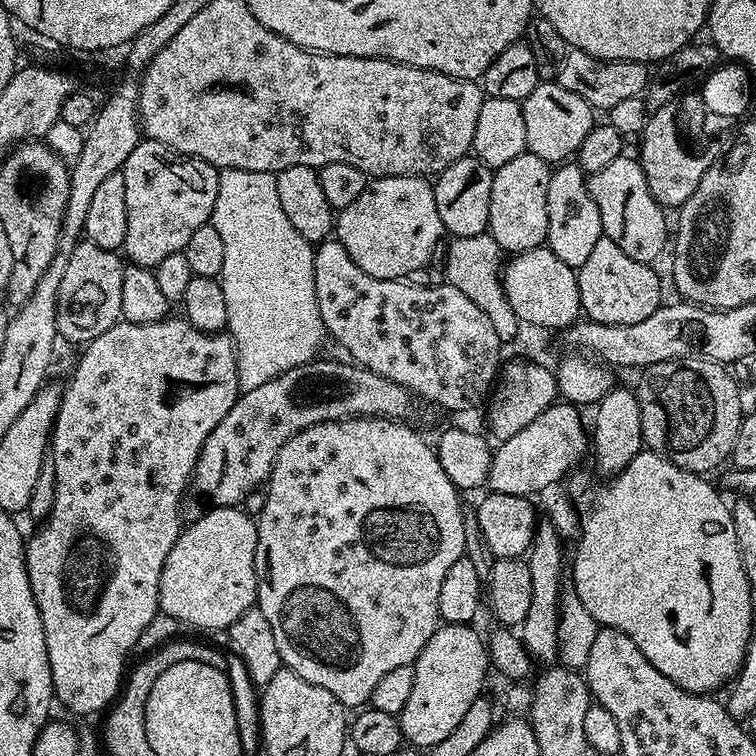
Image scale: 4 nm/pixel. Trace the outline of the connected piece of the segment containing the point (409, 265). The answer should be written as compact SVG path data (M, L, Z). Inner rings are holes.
M382 176L369 179L361 196L350 202L350 206L339 209L334 220L335 239L346 246L346 254L350 254L350 258L359 268L366 270L366 274L383 280L402 280L411 277L411 272L426 267L440 244L440 236L444 235L442 218L438 218L434 187L423 176Z

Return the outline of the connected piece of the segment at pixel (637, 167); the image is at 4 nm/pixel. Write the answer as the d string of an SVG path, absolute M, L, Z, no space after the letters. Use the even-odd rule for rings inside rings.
M622 154L610 162L603 170L588 176L590 198L594 198L594 206L598 206L598 214L602 214L602 230L604 235L615 242L625 254L630 254L643 264L652 264L664 252L664 243L670 240L670 220L666 217L666 209L650 194L650 186L646 186L646 174L642 170L639 159Z

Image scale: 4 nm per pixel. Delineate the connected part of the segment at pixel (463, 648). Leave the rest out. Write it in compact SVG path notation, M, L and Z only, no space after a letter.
M441 623L412 665L414 687L398 719L405 741L413 749L427 750L442 742L485 691L484 675L490 672L490 657L485 637L474 629L472 624Z

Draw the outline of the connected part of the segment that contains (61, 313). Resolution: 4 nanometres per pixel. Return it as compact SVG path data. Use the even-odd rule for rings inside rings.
M87 238L72 247L66 262L66 274L62 274L62 286L58 286L56 303L56 331L61 341L73 340L77 346L83 346L121 323L125 267L125 261L116 252L102 250L102 246L94 246L94 242Z

